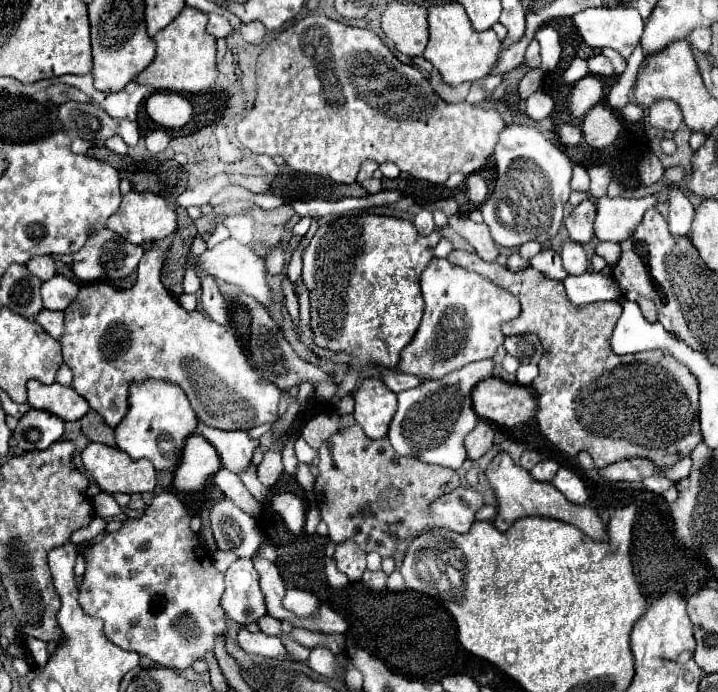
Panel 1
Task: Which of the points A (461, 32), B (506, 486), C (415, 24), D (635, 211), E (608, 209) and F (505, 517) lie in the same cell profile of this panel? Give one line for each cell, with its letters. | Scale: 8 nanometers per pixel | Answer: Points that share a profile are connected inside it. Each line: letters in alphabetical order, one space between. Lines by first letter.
A
B F
C
D E

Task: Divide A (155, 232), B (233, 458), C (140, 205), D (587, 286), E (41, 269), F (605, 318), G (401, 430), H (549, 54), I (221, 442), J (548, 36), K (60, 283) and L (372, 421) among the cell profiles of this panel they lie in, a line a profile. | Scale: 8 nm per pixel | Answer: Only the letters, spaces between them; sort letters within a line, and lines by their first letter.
A C
B I
D
E
F
G
H J
K
L

